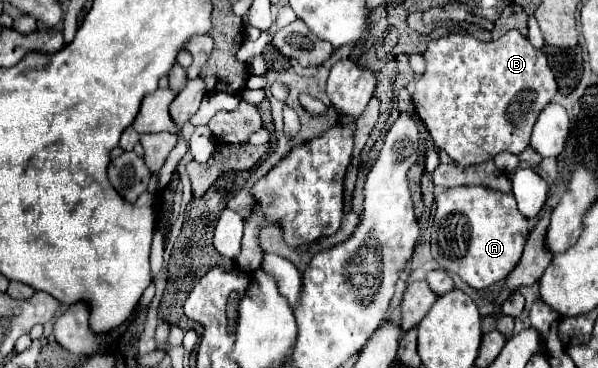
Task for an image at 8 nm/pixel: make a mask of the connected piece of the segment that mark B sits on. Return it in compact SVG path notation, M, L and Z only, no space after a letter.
M508 31L496 41L480 41L472 35L450 35L436 39L422 53L426 71L416 83L412 101L438 149L444 149L460 165L476 165L494 159L498 153L522 153L532 135L540 111L552 101L558 85L546 55L518 31Z

